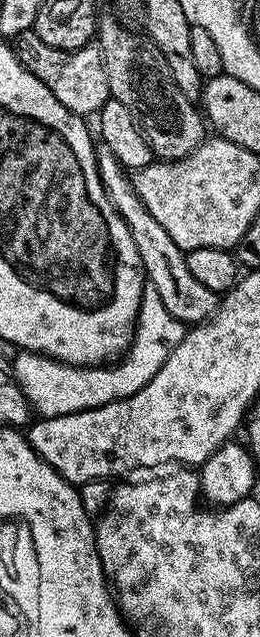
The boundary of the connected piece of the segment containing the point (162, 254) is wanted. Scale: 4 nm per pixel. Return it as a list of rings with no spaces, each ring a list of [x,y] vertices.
[[[99,145],[94,155],[98,161],[98,175],[104,184],[106,195],[112,200],[124,224],[128,224],[128,232],[132,232],[132,240],[136,240],[136,248],[140,252],[142,269],[149,285],[154,286],[156,292],[160,292],[164,308],[168,308],[168,312],[172,312],[172,316],[176,316],[176,320],[183,324],[205,322],[218,311],[219,295],[214,294],[212,288],[204,288],[204,284],[197,282],[196,276],[188,272],[185,253],[172,240],[172,236],[168,236],[168,232],[160,228],[156,216],[152,216],[152,212],[144,208],[144,200],[140,200],[131,175],[126,167],[120,164],[120,160],[112,156],[112,148]]]

